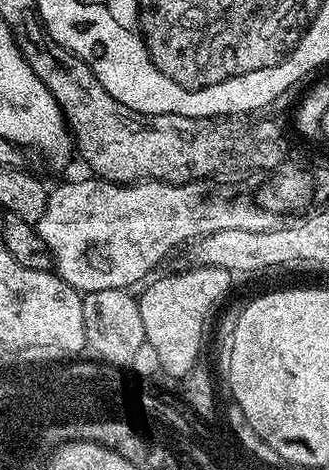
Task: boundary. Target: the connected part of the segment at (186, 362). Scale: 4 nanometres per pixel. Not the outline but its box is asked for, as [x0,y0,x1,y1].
[138,265,232,377]

